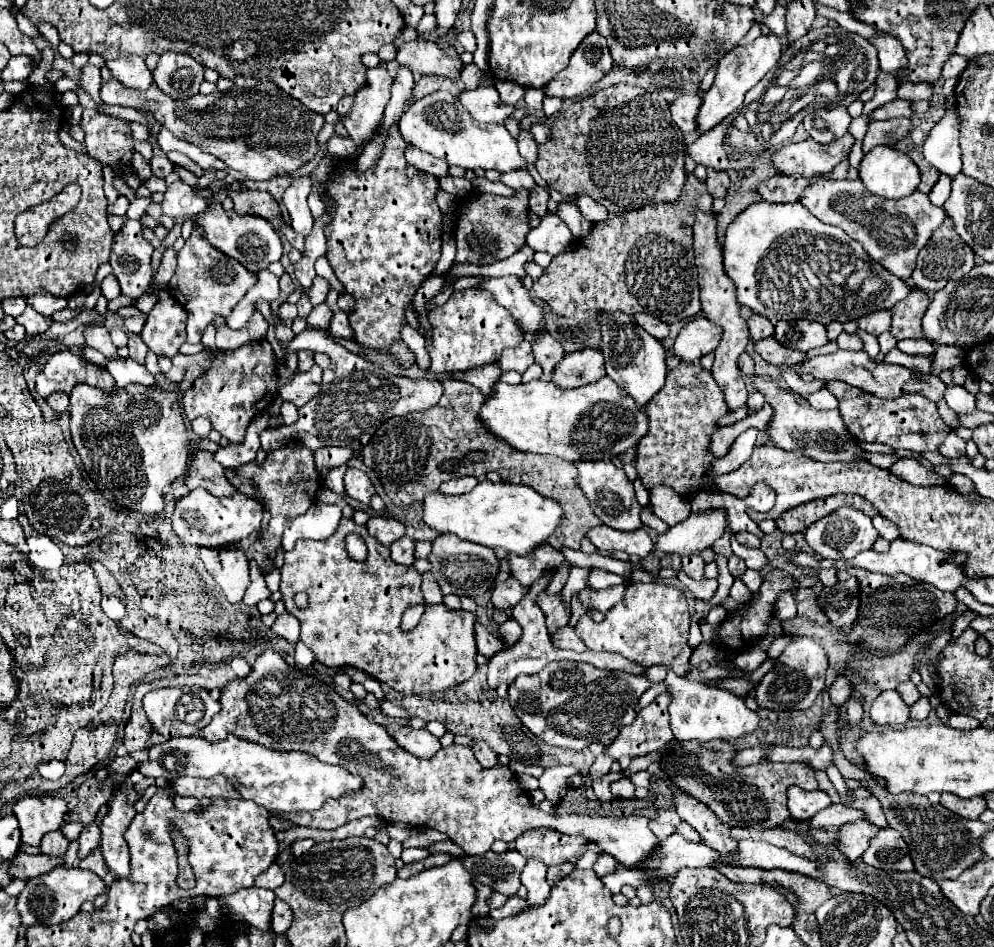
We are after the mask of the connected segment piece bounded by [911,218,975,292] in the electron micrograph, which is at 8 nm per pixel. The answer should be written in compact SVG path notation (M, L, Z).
M945 218L943 224L933 232L929 244L925 244L925 248L919 252L919 260L917 260L917 266L911 274L911 280L917 288L927 290L927 292L935 292L935 290L945 288L947 282L961 280L963 276L967 276L973 266L975 266L975 254L973 254L971 246L965 244L961 240L961 236L955 232L953 220Z

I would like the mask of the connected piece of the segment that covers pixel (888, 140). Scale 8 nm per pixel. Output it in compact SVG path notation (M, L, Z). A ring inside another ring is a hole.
M893 118L887 122L871 122L869 130L863 138L863 154L867 154L875 146L893 146L909 134L911 120L909 118Z

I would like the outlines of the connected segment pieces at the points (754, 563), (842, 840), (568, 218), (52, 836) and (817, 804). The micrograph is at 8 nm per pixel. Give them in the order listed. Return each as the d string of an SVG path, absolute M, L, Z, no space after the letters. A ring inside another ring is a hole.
M734 536L731 537L731 548L733 548L733 554L735 554L735 556L739 556L741 560L745 560L747 568L763 570L763 566L767 564L767 556L763 554L763 550L741 546Z
M855 820L849 824L843 824L837 830L837 848L847 860L857 860L861 854L867 850L869 840L873 834L877 834L877 826L865 822L865 820Z
M559 204L559 216L569 226L569 230L573 232L575 238L585 238L593 230L593 222L585 220L583 214L573 204L567 204L567 206L565 204Z
M61 830L57 832L49 832L49 836L43 836L41 840L41 854L47 854L47 856L63 856L67 852L67 846L69 846L69 840L61 834Z
M793 786L789 788L787 796L789 796L789 812L795 820L811 820L819 810L831 804L831 798L821 790L805 792Z

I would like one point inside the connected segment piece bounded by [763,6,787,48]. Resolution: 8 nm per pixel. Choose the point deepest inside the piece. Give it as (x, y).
(775, 21)

